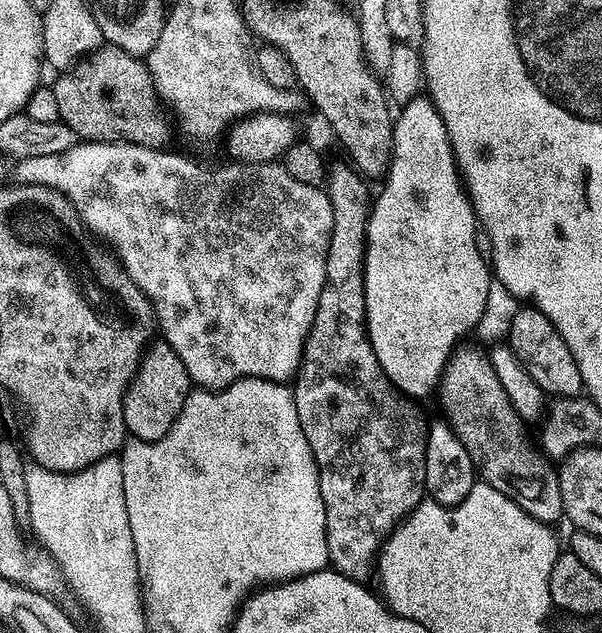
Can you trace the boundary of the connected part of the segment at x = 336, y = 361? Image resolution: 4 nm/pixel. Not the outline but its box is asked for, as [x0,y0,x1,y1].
[293,166,428,581]

